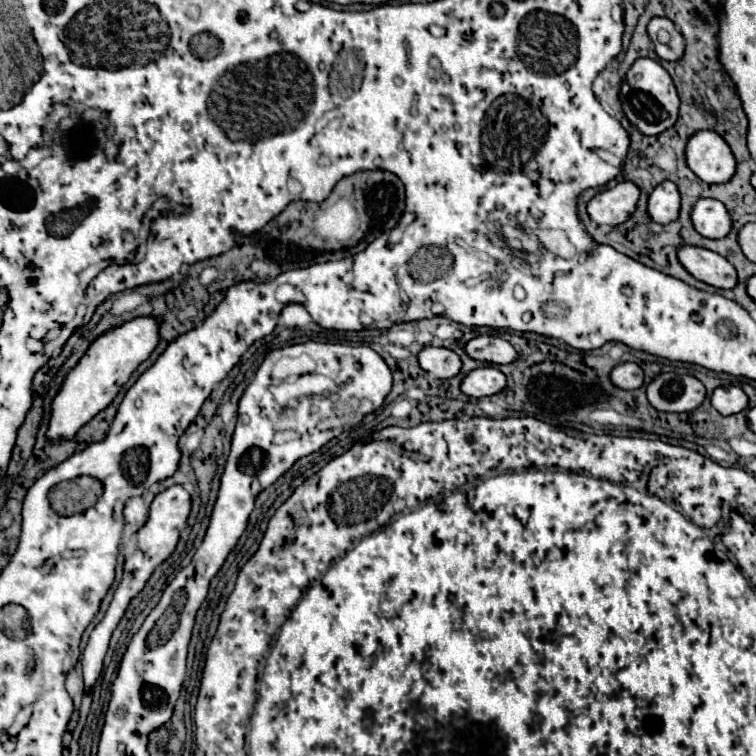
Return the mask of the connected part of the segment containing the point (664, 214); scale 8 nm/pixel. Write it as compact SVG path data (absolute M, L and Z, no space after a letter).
M670 180L658 184L648 198L648 214L658 224L674 222L680 216L680 192Z

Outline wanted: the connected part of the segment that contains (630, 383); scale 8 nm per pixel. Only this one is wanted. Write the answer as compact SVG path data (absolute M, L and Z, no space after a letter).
M624 362L624 364L618 364L612 374L610 374L612 382L618 386L618 388L624 388L624 390L634 390L634 388L640 388L644 384L644 372L638 364L634 362Z

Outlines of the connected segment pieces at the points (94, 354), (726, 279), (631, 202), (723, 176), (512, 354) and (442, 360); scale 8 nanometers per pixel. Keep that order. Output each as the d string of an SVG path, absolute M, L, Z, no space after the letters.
M154 316L132 318L100 334L88 346L78 364L66 374L58 394L54 396L46 438L50 442L72 440L86 422L90 422L98 412L102 412L114 400L120 388L130 380L132 372L154 352L158 342L160 342L160 318Z
M680 246L678 260L694 278L714 288L734 288L738 284L736 268L724 256L712 250L696 246Z
M620 182L618 186L596 194L588 202L588 214L600 226L618 226L636 210L638 196L640 188L634 182Z
M700 130L688 140L686 160L690 170L708 184L724 184L736 172L730 146L714 130Z
M476 336L466 344L466 352L470 358L488 364L510 364L516 360L516 348L498 336Z
M422 348L422 352L418 354L418 362L422 366L422 370L434 374L436 378L452 378L460 372L462 368L462 360L456 352L448 350L448 348Z

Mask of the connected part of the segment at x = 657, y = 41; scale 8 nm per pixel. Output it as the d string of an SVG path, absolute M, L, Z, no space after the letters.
M652 18L648 24L648 36L662 60L676 62L684 56L684 36L668 18Z

